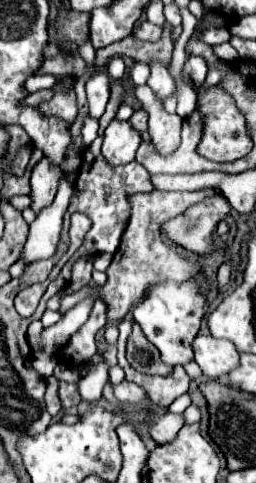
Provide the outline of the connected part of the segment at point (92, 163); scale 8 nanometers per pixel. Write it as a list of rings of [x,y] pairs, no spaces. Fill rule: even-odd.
[[[116,83],[112,87],[112,95],[110,95],[110,101],[108,101],[108,107],[106,107],[106,113],[100,117],[100,129],[98,129],[98,137],[94,139],[94,143],[84,151],[84,163],[82,163],[82,171],[78,173],[78,179],[76,179],[76,191],[72,195],[72,201],[70,201],[70,209],[68,211],[80,211],[80,213],[86,213],[88,219],[92,221],[92,227],[90,231],[86,233],[86,239],[84,243],[80,245],[80,255],[84,253],[116,253],[118,245],[120,245],[120,239],[122,239],[122,233],[126,229],[126,223],[128,223],[128,217],[130,217],[130,205],[128,205],[128,197],[134,195],[134,193],[146,193],[146,191],[152,191],[152,183],[150,183],[150,173],[136,161],[128,163],[128,165],[122,165],[122,167],[110,167],[106,163],[106,159],[102,157],[100,153],[100,145],[102,145],[102,139],[104,139],[104,129],[108,127],[108,123],[114,119],[118,107],[120,107],[120,101],[122,101],[122,95],[124,95],[124,87],[120,83]]]

